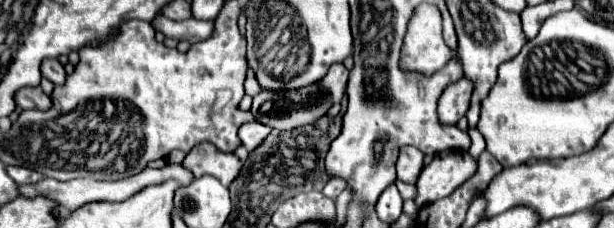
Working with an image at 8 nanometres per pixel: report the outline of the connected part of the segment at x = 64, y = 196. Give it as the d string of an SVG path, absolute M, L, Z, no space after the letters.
M168 164L160 170L152 170L152 168L144 168L144 172L118 180L118 182L98 182L98 180L68 180L68 182L60 182L60 180L52 180L52 178L42 178L40 184L30 184L30 186L18 186L20 196L48 196L50 200L56 200L58 206L62 206L66 212L72 212L88 202L122 202L126 198L130 198L132 194L140 192L142 188L150 186L150 184L162 184L166 180L178 180L180 184L190 184L194 180L192 172L188 172L186 168L182 168L182 164Z

